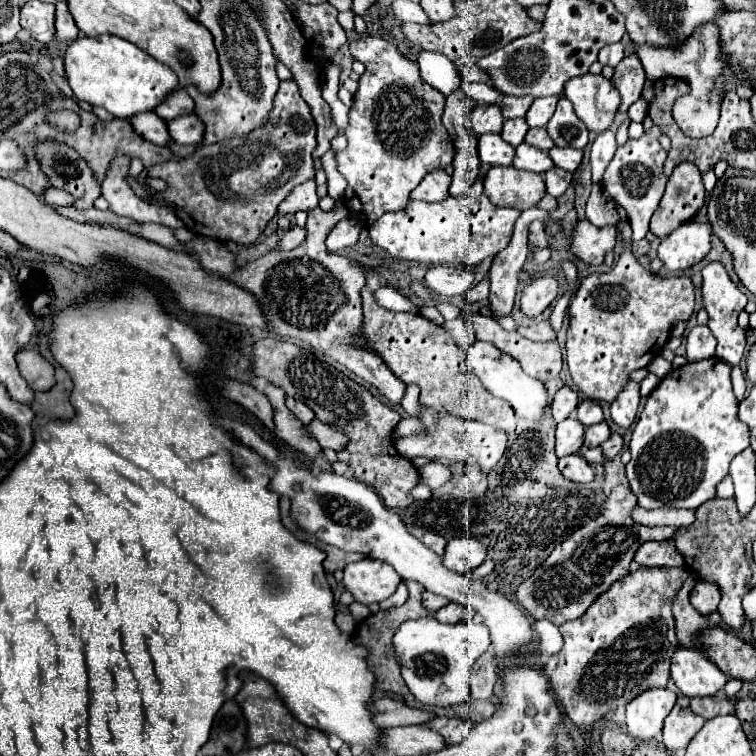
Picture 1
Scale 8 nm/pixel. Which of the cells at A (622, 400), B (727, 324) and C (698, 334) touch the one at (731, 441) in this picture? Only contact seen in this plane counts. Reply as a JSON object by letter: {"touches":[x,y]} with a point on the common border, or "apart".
{"A":{"touches":[638,412]},"B":{"touches":[730,376]},"C":{"touches":[701,360]}}

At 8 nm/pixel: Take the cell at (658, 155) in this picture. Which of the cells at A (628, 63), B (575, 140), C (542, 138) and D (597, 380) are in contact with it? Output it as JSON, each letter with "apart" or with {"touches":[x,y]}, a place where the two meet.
{"A":"apart","B":"apart","C":"apart","D":{"touches":[630,230]}}

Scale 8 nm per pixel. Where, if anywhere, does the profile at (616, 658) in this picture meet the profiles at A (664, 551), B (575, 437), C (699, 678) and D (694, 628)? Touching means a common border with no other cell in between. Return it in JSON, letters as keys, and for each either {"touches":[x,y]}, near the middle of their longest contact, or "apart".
{"A":{"touches":[662,567]},"B":"apart","C":{"touches":[671,656]},"D":{"touches":[672,609]}}

